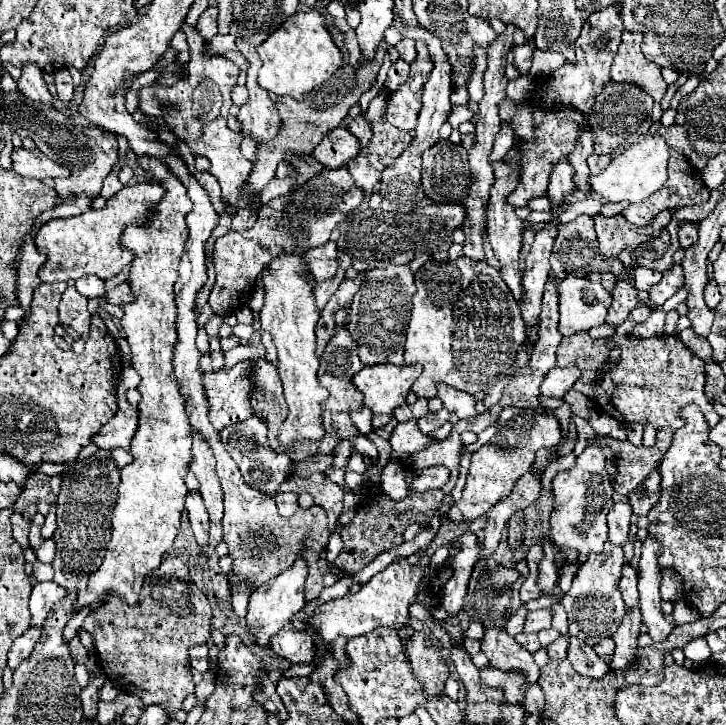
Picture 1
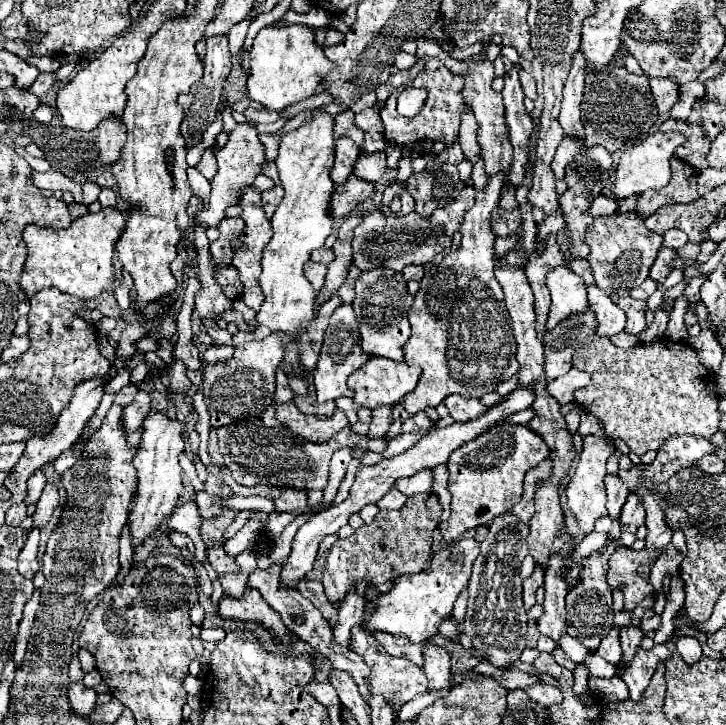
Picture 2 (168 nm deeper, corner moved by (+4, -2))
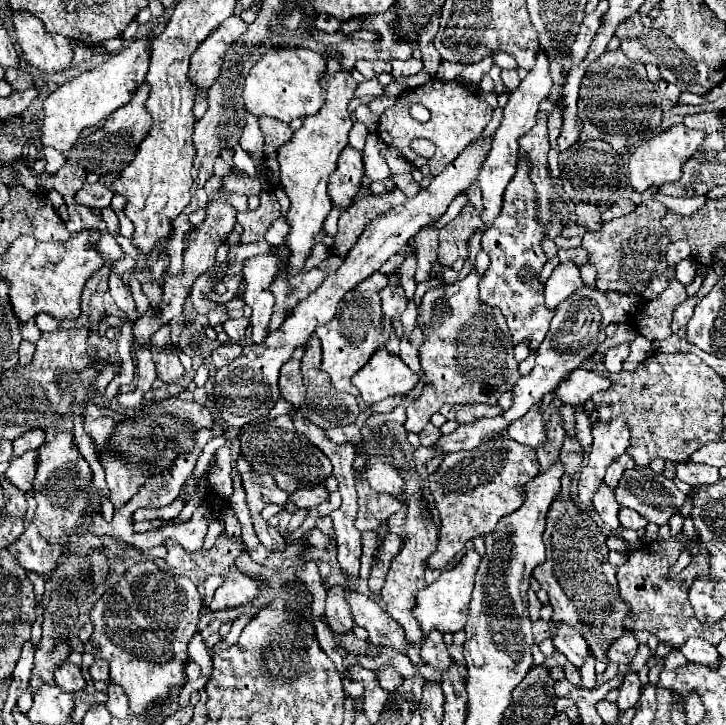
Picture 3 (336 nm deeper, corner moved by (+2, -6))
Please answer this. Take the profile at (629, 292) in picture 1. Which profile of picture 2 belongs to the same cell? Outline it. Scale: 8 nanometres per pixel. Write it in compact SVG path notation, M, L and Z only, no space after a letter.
M610 214L596 218L586 232L586 244L590 246L588 262L596 278L596 286L602 288L612 302L618 302L622 296L628 296L632 288L640 286L648 278L648 270L662 246L662 234L652 232L644 226L642 218Z

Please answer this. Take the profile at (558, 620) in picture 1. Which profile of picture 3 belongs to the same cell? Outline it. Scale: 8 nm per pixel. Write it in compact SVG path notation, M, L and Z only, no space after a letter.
M590 656L588 660L586 660L586 664L584 664L584 668L582 668L582 686L586 688L586 690L594 690L596 688L596 672L594 672L594 664L596 664L596 660Z

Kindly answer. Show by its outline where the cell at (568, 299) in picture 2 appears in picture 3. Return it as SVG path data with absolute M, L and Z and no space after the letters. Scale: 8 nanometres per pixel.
M562 262L554 268L552 276L546 280L546 306L556 308L560 302L564 302L568 296L572 296L578 288L582 288L580 272L574 262Z

